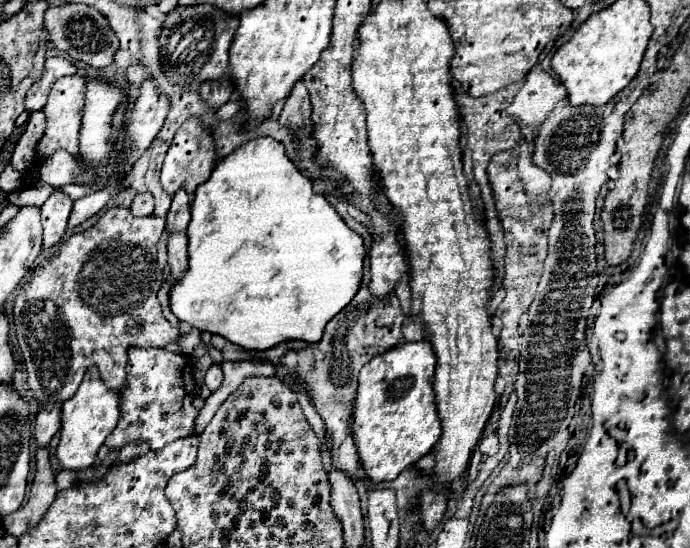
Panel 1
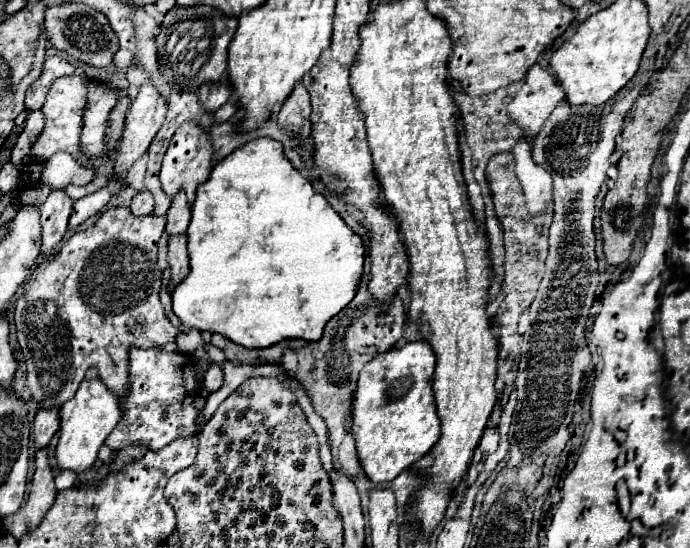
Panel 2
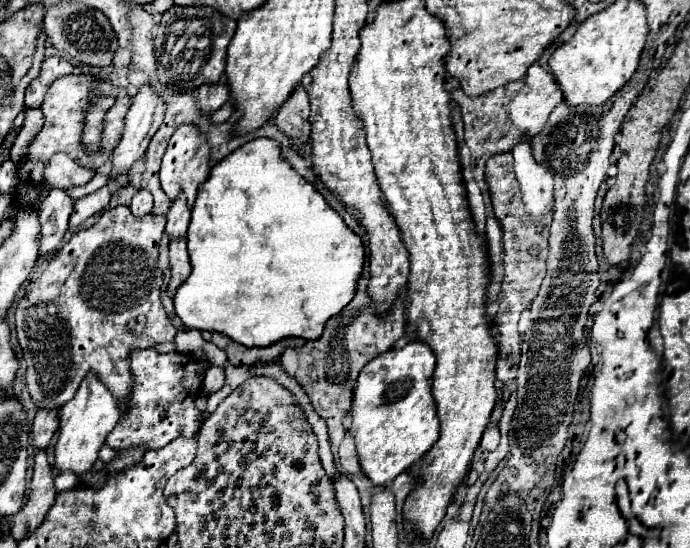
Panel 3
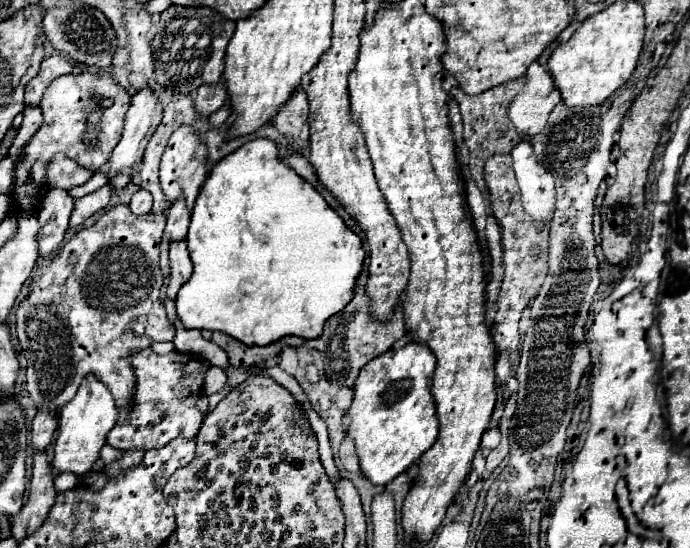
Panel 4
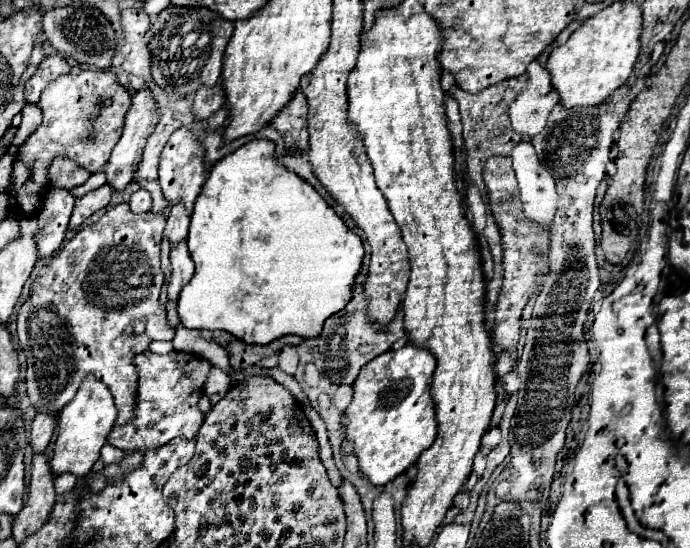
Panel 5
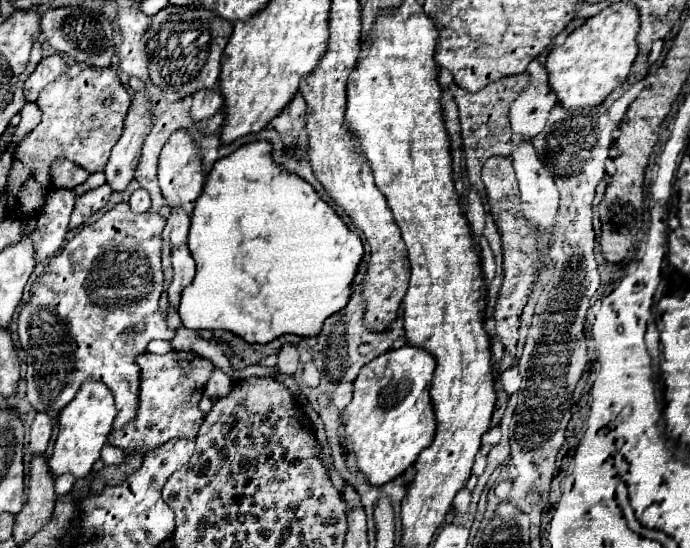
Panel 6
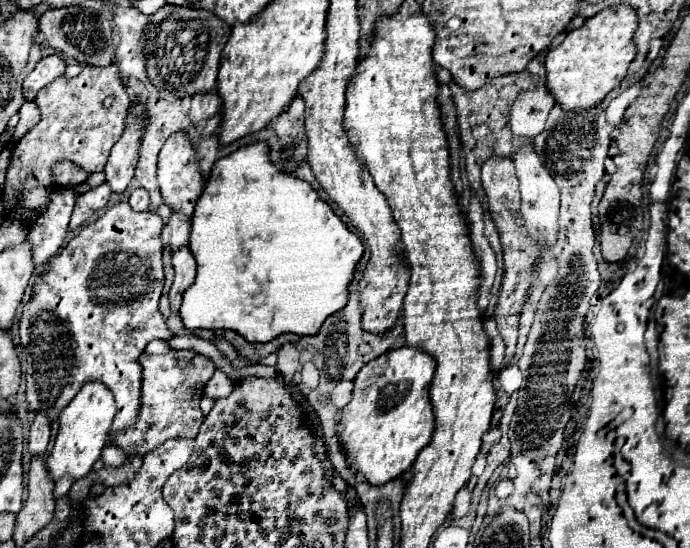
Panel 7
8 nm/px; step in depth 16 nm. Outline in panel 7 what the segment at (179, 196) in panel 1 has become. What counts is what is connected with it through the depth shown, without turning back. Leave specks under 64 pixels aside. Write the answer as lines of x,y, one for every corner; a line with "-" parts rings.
172,212
170,222
162,230
162,242
170,248
170,254
176,248
188,246
190,240
190,222
182,212

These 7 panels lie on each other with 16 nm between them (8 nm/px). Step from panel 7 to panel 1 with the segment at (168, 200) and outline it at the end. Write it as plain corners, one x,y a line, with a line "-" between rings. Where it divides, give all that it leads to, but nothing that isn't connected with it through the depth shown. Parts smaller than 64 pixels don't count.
186,120
178,132
174,134
172,138
172,144
166,152
166,158
164,158
164,166
162,166
162,172
160,172
160,182
162,182
162,188
174,196
180,188
184,188
190,196
190,202
194,200
194,192
198,188
200,182
206,182
210,178
210,172
214,168
214,142
212,142
212,136
210,132
198,122
198,120

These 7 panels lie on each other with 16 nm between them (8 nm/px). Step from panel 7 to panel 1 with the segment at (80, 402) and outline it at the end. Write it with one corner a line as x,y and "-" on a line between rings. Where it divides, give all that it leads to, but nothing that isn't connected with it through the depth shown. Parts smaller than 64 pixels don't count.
92,366
88,368
78,392
62,404
62,428
60,428
60,442
56,446
56,458
62,470
86,470
94,464
98,448
104,444
106,436
116,428
120,420
120,402
118,394
112,392
102,380
98,370

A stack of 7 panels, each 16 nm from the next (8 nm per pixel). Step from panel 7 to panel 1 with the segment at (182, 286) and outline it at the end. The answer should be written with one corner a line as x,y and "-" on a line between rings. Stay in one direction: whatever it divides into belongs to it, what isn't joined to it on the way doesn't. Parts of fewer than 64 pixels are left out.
170,234
168,238
168,264
172,270
172,284
184,276
188,266
188,252
186,252
188,238
186,234

